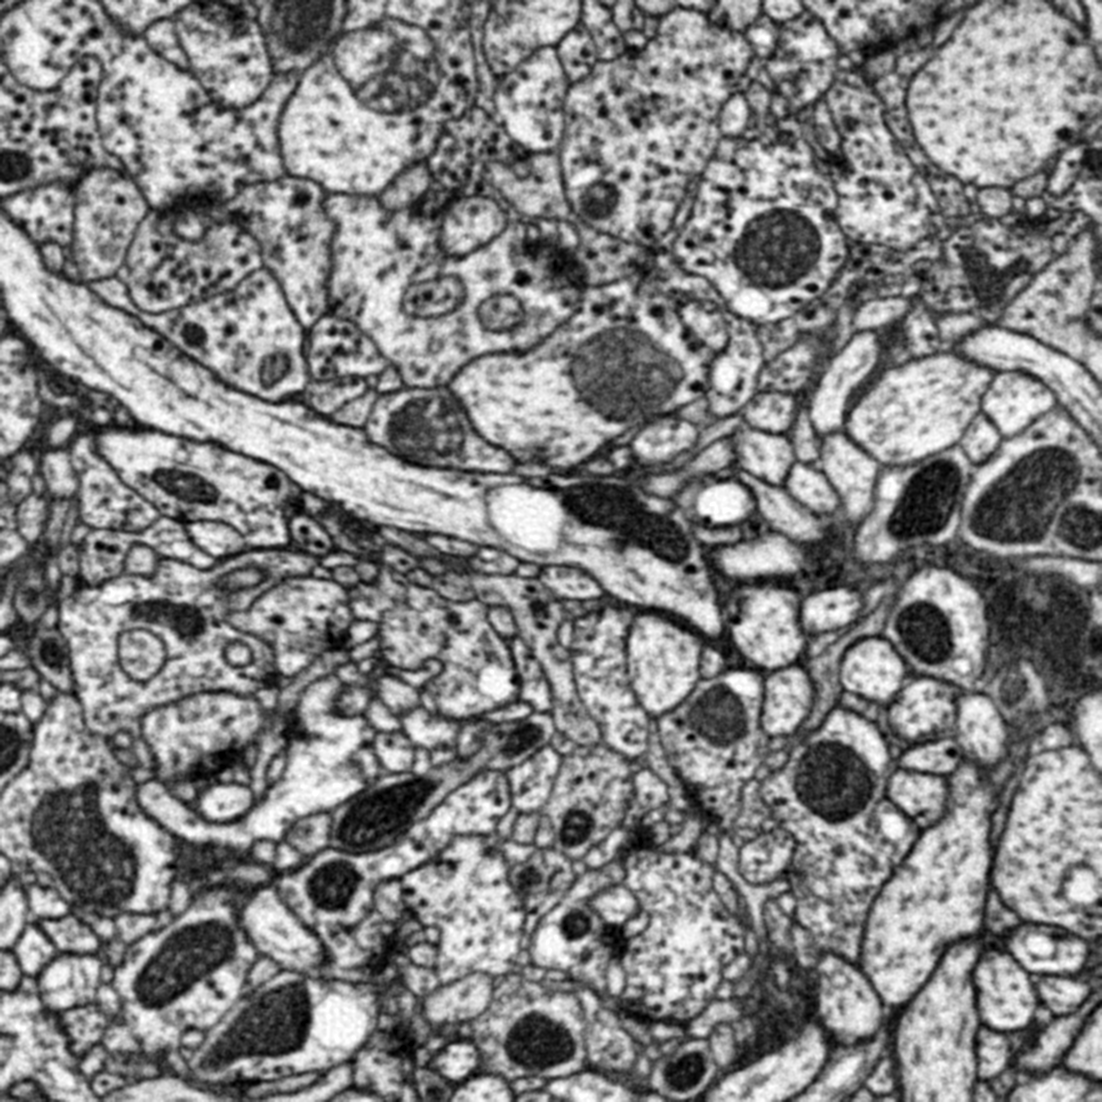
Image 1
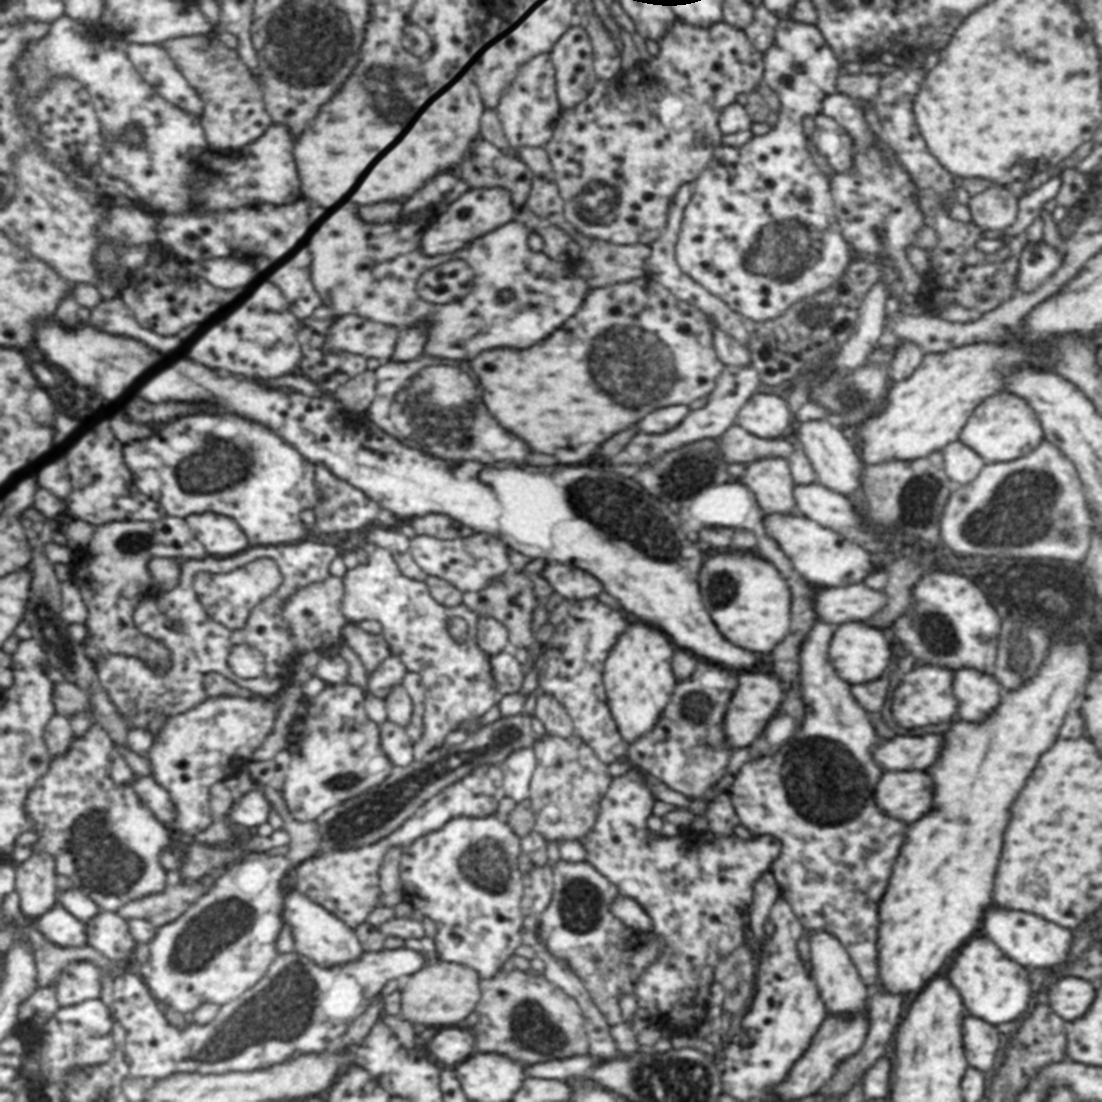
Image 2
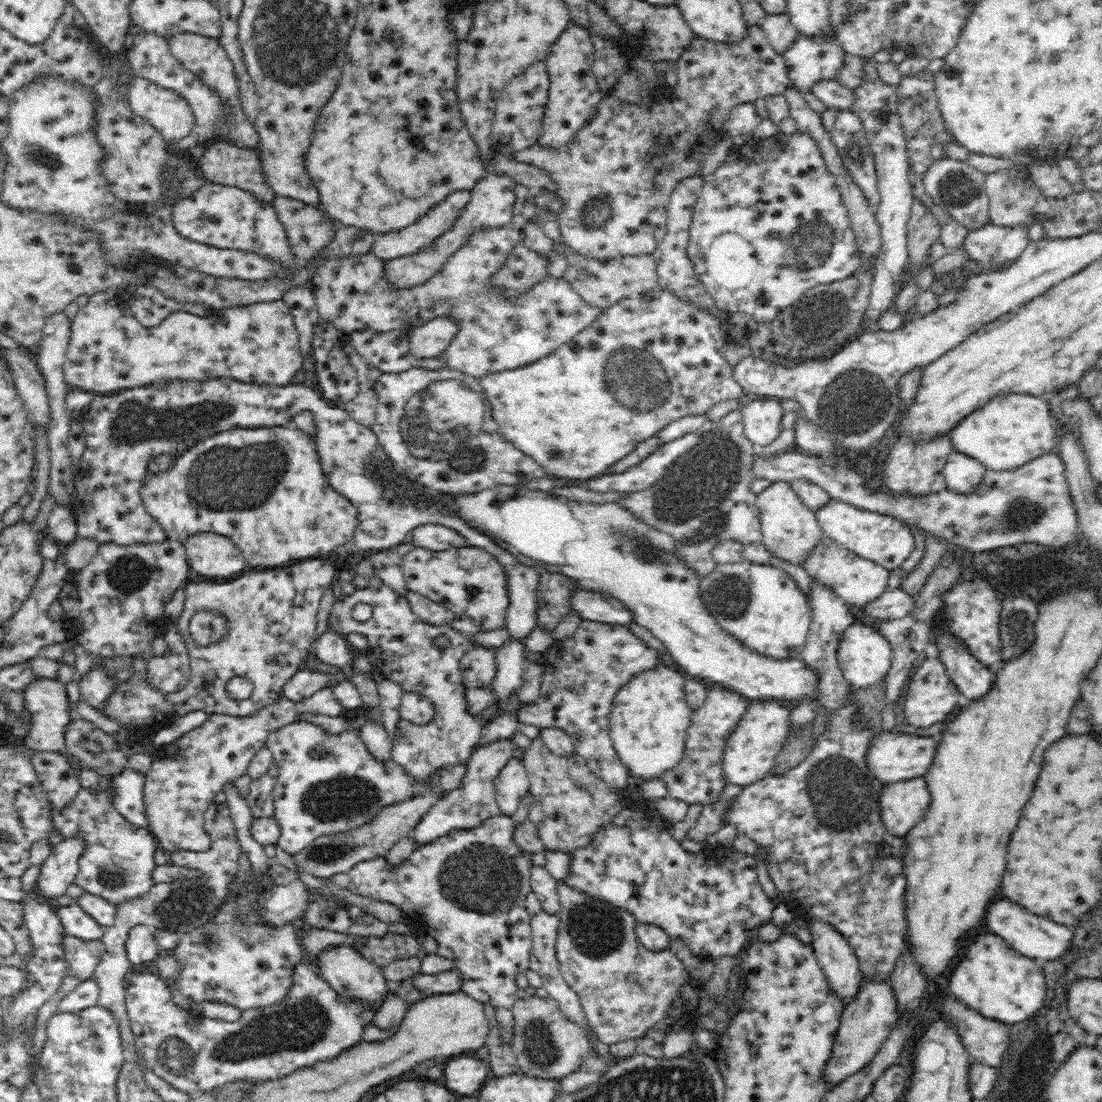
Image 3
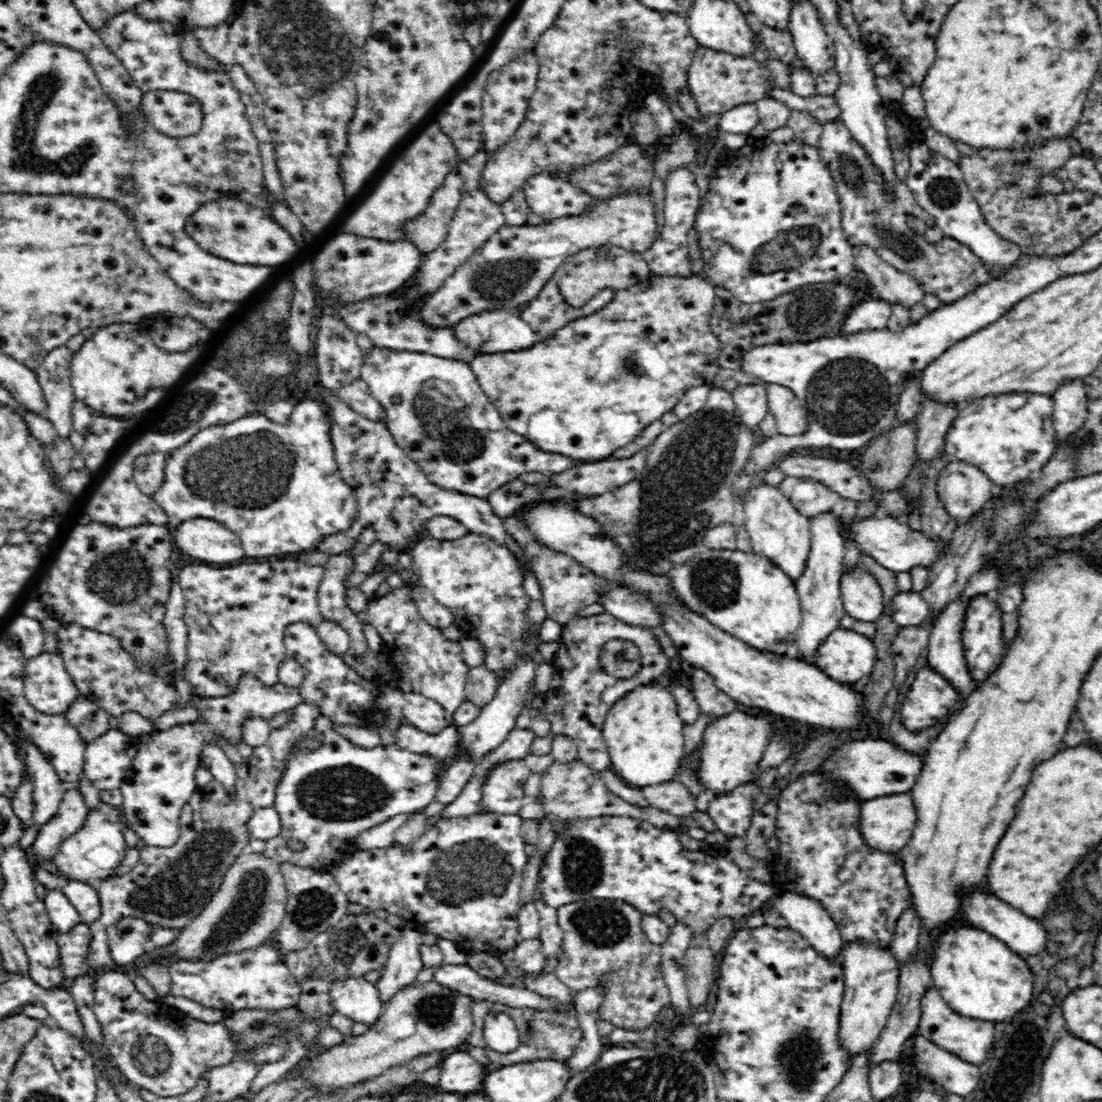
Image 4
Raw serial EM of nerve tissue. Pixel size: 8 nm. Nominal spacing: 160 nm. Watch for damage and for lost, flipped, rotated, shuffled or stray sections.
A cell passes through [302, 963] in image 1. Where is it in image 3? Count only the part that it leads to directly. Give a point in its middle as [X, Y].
[346, 969]

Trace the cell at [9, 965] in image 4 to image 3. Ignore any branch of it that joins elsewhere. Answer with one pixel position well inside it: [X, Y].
[9, 913]

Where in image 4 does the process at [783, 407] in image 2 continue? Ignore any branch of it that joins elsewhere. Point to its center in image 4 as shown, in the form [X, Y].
[751, 400]

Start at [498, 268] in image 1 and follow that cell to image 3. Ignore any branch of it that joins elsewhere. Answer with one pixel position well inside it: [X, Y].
[499, 332]

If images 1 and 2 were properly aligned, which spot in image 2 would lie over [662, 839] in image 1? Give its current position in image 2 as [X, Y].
[649, 843]

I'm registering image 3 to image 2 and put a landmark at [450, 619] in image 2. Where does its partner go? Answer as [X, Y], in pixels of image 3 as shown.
[435, 631]

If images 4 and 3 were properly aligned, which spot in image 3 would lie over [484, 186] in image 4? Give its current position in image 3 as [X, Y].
[492, 203]

